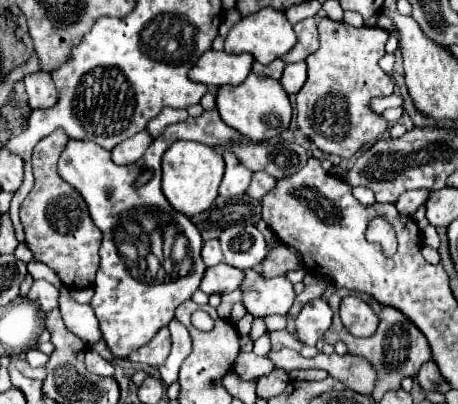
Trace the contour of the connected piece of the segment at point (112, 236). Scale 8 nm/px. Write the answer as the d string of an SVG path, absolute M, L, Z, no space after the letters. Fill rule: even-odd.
M209 110L201 118L187 118L187 124L179 122L169 126L159 138L153 140L145 156L131 166L117 166L111 160L111 154L91 140L69 140L61 154L61 178L83 196L93 222L101 224L103 218L103 226L97 226L103 232L103 242L99 250L101 266L97 270L91 308L95 310L107 348L117 358L127 358L127 354L145 346L159 332L159 328L167 326L173 320L175 308L189 300L199 288L207 268L201 260L203 240L197 226L187 216L177 212L161 192L161 156L173 142L179 140L193 140L213 148L251 142L237 130L229 128L217 110ZM143 212L161 212L171 218L171 226L179 230L173 242L175 246L171 246L171 254L163 252L163 258L153 254L141 258L137 252L129 252L129 248L137 250L137 238L145 232ZM167 260L173 260L173 266L167 266Z

